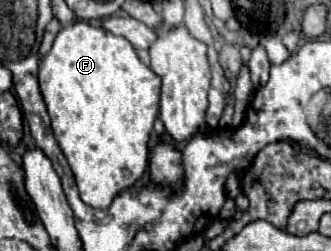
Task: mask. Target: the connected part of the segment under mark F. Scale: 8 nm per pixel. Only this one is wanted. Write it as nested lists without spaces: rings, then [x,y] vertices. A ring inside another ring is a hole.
[[[89,22],[65,26],[49,54],[39,62],[39,88],[51,116],[51,128],[73,174],[81,200],[93,208],[107,208],[119,190],[133,186],[147,168],[149,134],[159,110],[161,78],[145,66],[135,48],[121,36],[113,36]]]

